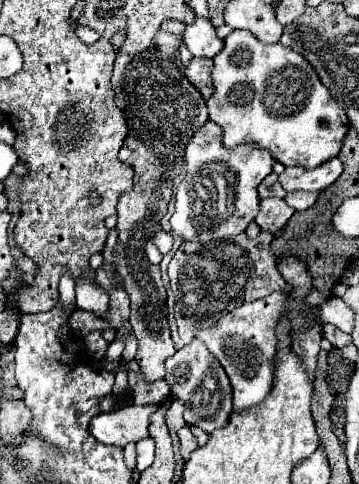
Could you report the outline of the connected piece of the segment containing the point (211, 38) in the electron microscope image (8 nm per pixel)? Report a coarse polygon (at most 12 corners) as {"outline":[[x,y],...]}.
{"outline":[[204,17],[186,27],[184,43],[194,57],[214,57],[224,47]]}

